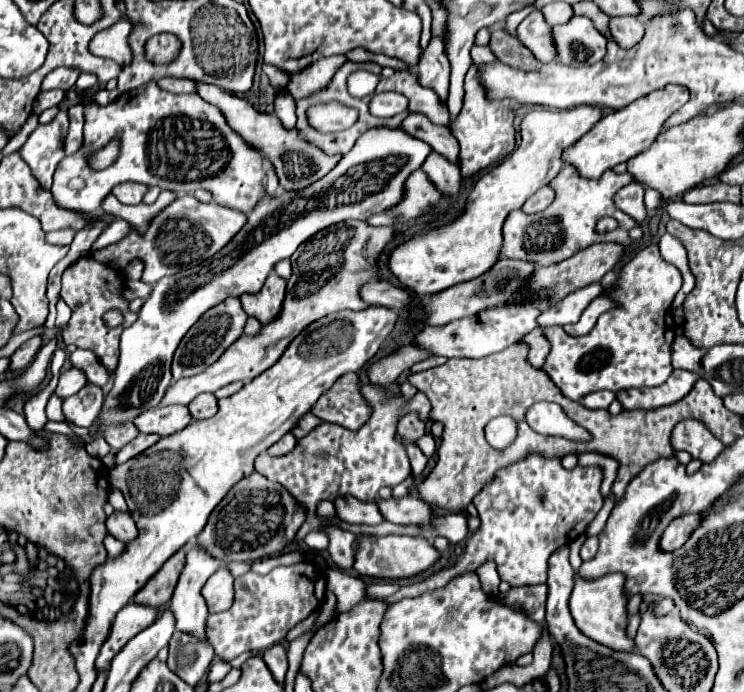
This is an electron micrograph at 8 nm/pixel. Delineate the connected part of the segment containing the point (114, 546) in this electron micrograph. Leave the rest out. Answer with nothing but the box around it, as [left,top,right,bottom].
[104,534,124,558]

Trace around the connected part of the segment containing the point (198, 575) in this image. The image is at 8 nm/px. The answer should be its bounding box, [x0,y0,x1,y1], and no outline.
[172,542,222,638]

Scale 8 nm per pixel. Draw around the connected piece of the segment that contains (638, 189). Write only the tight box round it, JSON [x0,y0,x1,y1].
[614,182,646,222]

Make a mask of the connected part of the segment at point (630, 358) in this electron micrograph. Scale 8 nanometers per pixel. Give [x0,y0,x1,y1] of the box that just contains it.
[544,244,682,400]

